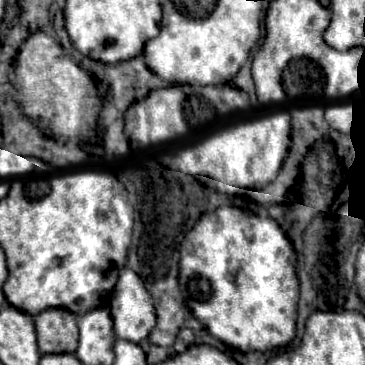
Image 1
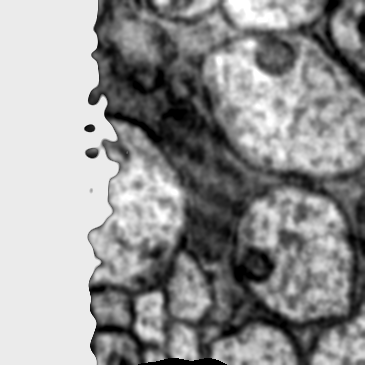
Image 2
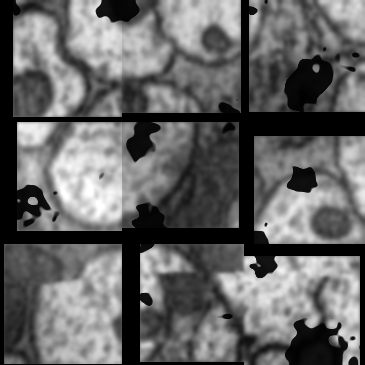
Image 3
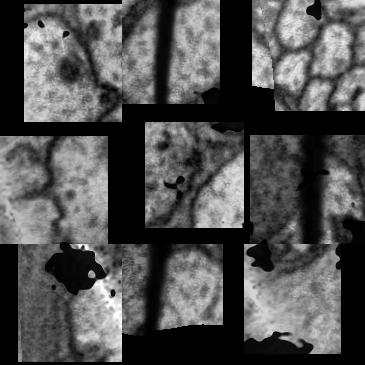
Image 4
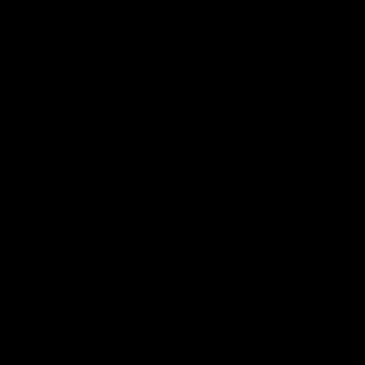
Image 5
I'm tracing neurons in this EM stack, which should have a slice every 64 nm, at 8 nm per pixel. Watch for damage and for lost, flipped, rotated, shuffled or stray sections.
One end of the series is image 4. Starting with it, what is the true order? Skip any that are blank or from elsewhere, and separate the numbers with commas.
4, 1, 2, 3

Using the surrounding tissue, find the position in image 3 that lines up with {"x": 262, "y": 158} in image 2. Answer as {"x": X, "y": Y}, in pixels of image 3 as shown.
{"x": 146, "y": 197}

